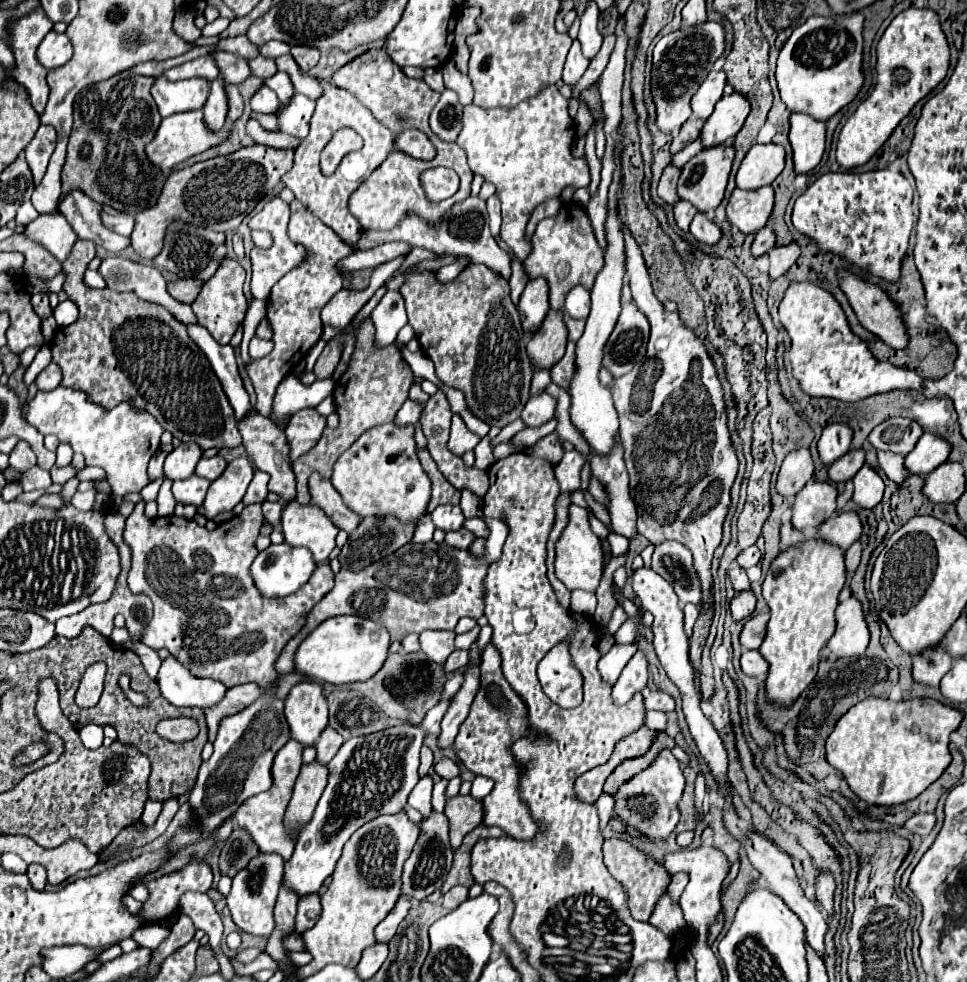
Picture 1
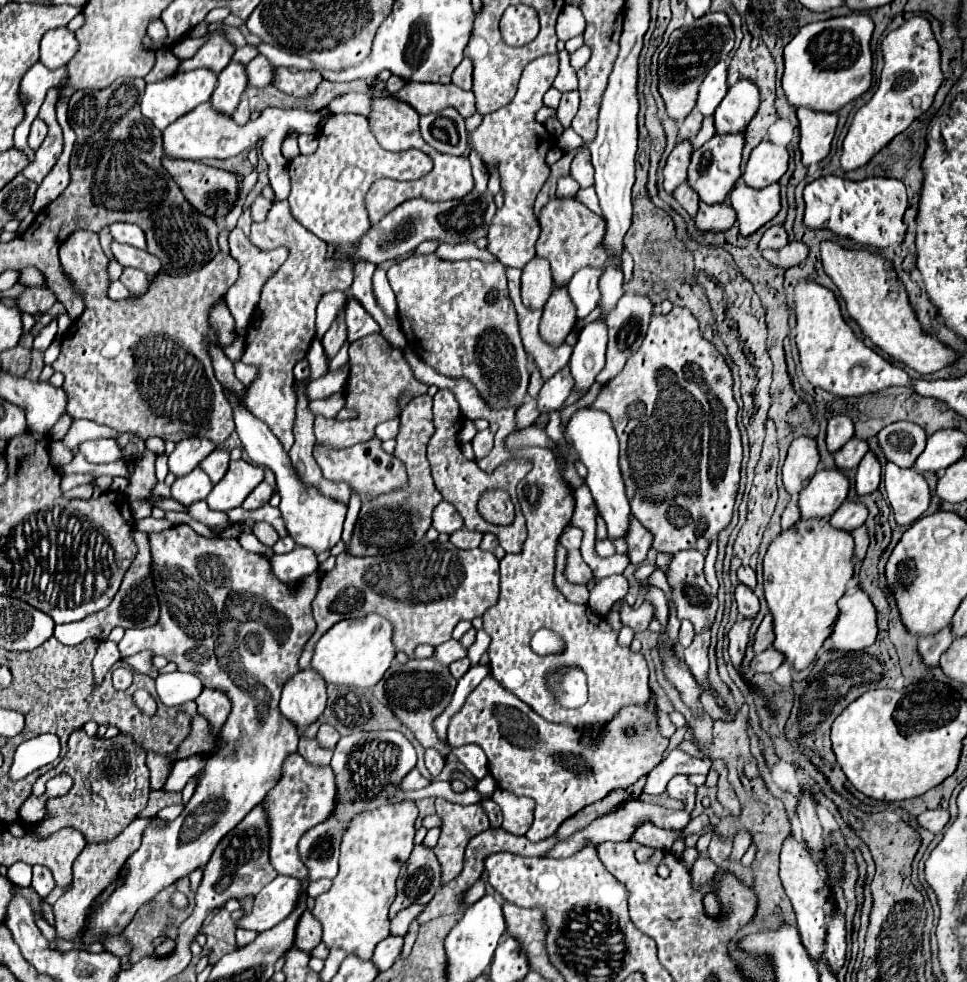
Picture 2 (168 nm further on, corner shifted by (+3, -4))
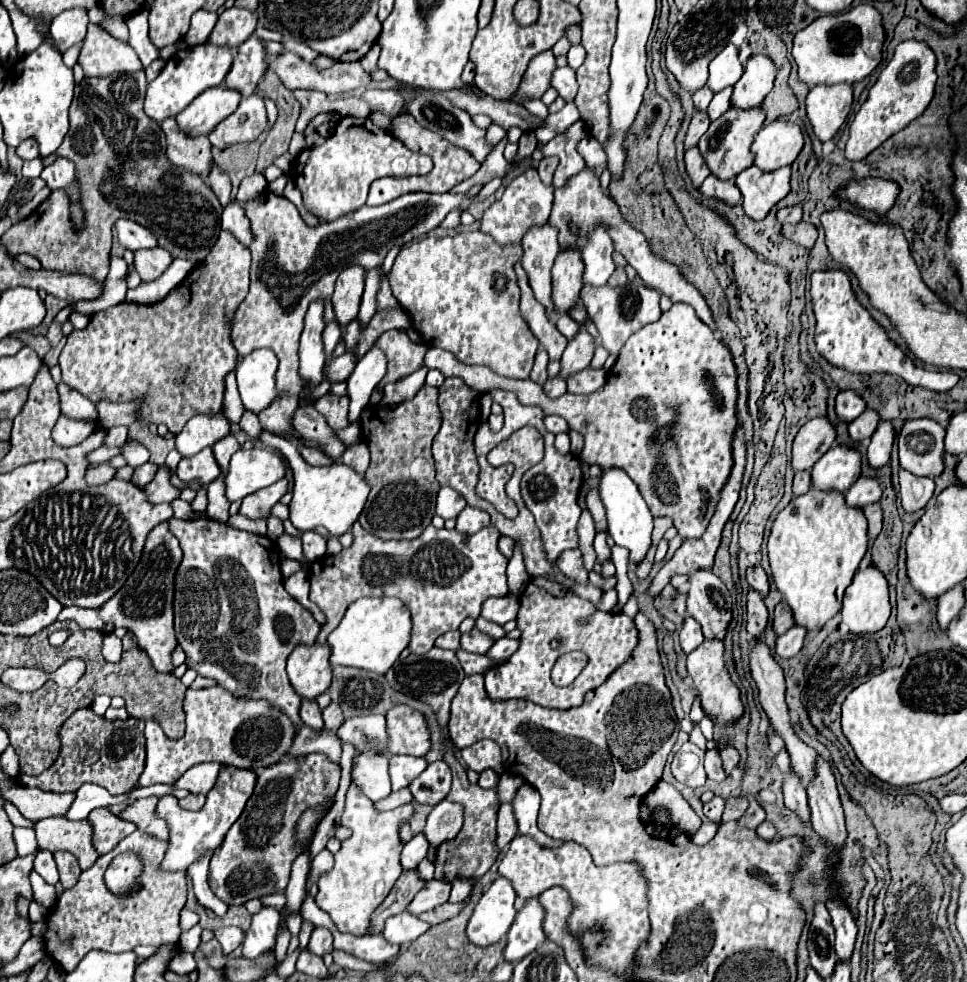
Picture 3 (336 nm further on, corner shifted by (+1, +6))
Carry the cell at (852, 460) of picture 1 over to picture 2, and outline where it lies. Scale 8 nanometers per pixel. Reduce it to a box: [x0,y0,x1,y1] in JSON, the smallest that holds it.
[835,436,869,470]

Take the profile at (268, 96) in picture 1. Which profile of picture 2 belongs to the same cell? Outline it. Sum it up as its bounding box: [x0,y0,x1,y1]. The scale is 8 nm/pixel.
[163,102,331,202]

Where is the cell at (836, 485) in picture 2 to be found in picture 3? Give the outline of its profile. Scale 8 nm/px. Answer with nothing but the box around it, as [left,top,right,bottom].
[811,446,861,492]

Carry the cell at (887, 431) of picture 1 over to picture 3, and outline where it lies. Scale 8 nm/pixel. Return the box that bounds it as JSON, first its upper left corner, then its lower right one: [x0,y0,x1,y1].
[899,420,945,476]

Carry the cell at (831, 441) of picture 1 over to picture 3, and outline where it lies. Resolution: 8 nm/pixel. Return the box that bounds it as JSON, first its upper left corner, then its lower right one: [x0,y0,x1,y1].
[835,390,865,422]

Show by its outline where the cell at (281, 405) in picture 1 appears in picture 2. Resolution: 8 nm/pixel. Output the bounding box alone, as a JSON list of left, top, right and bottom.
[307,364,349,400]

